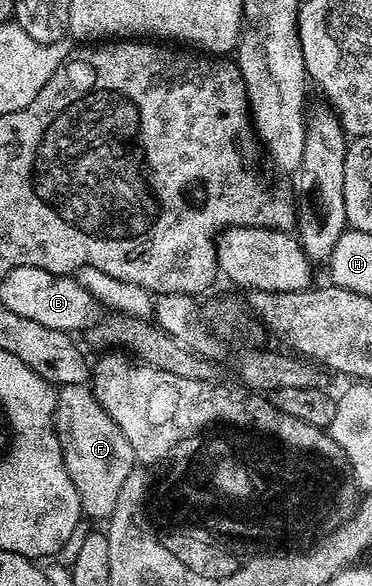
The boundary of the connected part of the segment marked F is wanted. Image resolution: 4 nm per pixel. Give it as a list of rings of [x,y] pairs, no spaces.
[[[85,384],[65,386],[64,413],[65,409],[66,417],[70,420],[70,441],[68,437],[68,448],[65,450],[66,469],[69,470],[72,481],[76,483],[82,512],[87,518],[109,518],[113,508],[116,507],[116,497],[120,487],[123,486],[124,479],[128,478],[128,473],[136,465],[132,443],[128,443],[124,431],[120,431],[118,424],[110,418],[106,408],[95,399],[93,392]]]

